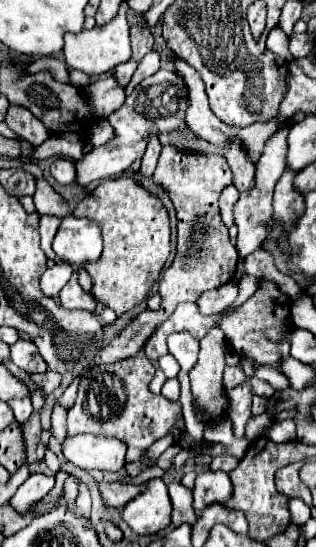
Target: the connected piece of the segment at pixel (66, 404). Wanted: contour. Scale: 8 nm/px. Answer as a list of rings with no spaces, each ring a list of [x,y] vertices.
[[[86,369],[84,371],[80,371],[80,375],[70,383],[70,387],[62,393],[62,397],[56,401],[56,405],[60,405],[60,407],[64,407],[64,409],[70,409],[72,407],[72,403],[74,403],[74,399],[76,399],[76,391],[78,391],[78,381],[80,381],[80,377],[86,373]]]

